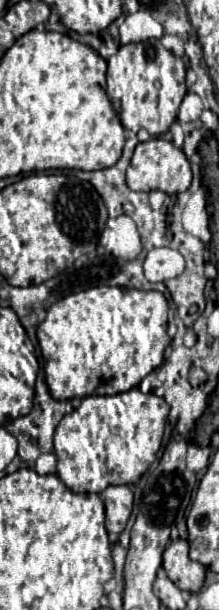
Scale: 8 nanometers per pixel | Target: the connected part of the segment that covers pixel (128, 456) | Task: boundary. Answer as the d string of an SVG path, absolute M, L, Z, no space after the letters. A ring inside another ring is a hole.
M138 387L112 397L82 399L82 405L64 415L56 427L54 453L58 457L58 477L74 493L102 493L108 485L136 483L160 451L168 411L170 407L162 397L154 393L146 395ZM70 425L84 425L84 429L76 429L76 437L68 445Z

